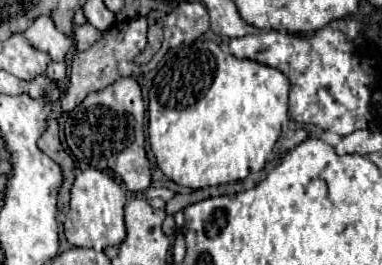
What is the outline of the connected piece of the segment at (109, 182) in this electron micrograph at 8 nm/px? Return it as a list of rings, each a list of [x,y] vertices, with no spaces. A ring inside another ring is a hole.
[[[88,167],[82,173],[78,173],[70,189],[70,209],[64,219],[68,243],[74,247],[94,247],[94,249],[120,245],[126,239],[124,203],[126,195],[122,187],[106,171]]]

